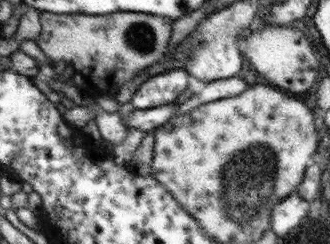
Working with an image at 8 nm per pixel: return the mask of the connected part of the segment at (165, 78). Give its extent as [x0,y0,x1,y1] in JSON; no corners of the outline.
[131,71,191,109]

